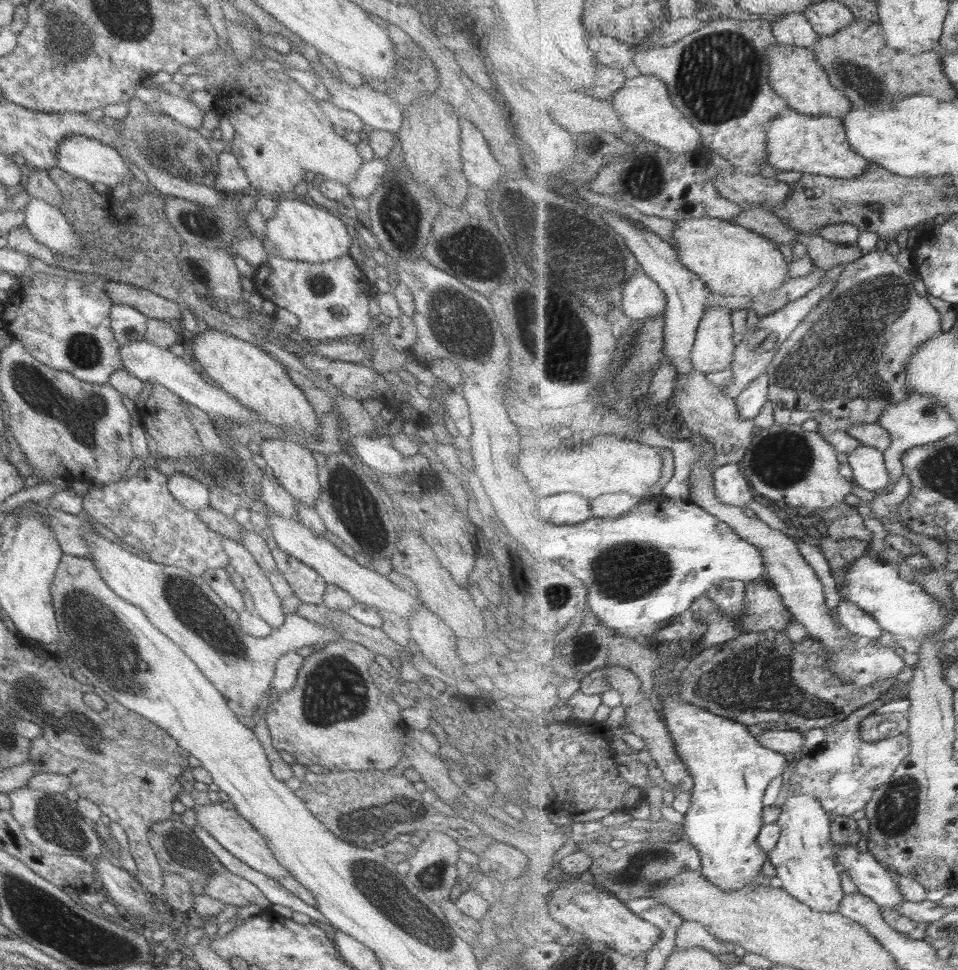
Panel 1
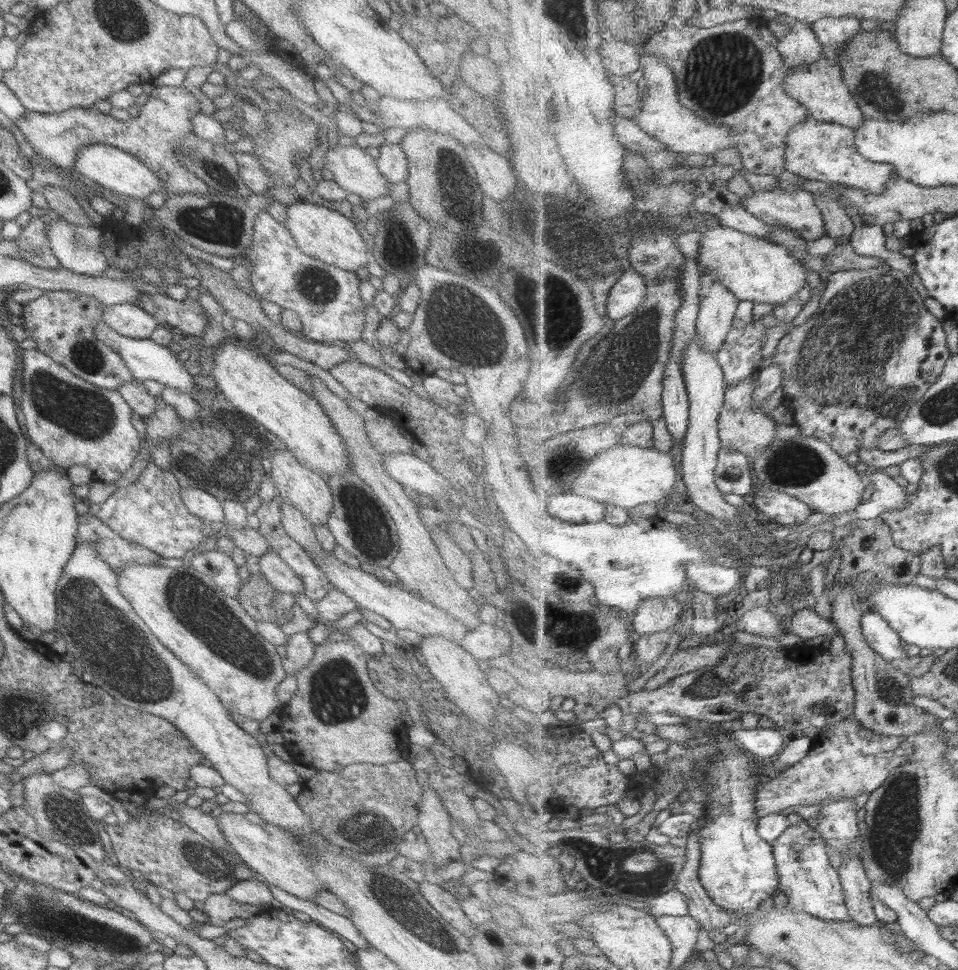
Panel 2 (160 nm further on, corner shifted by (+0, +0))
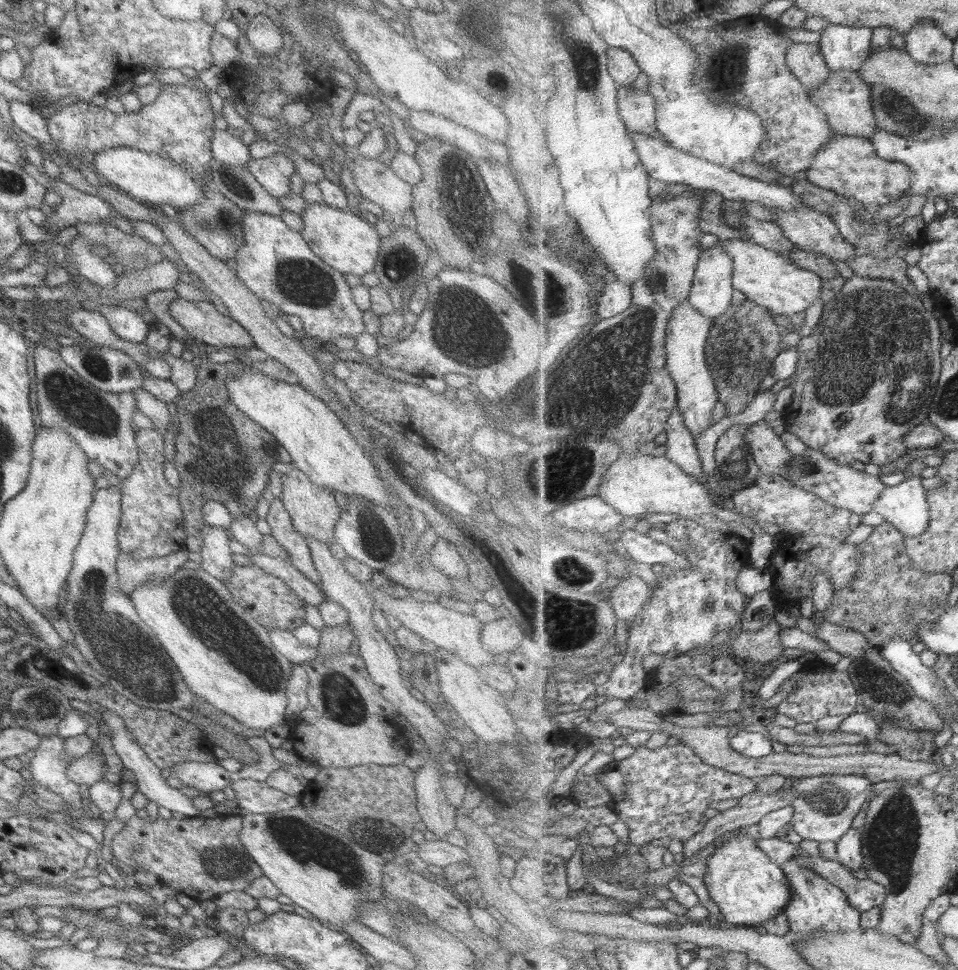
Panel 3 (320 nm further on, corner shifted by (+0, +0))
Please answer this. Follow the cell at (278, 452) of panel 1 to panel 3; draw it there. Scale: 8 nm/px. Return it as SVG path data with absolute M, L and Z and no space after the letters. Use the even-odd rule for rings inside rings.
M293 468L290 472L279 474L281 480L281 493L278 500L290 518L293 531L303 539L313 539L323 544L334 541L334 525L339 519L340 509L336 496L321 487L315 487L305 474Z

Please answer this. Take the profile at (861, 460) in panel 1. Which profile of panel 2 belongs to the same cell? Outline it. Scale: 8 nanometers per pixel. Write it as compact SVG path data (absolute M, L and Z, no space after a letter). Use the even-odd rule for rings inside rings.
M868 468L863 474L874 488L870 499L862 503L854 513L837 514L833 521L835 526L846 526L857 520L879 519L884 512L905 509L909 494L901 484L875 468Z

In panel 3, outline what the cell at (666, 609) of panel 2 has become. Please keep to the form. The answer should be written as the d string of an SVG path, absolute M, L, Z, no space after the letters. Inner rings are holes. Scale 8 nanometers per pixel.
M631 575L629 579L621 581L608 591L605 596L610 599L617 619L628 621L639 616L651 602L652 588L640 577Z

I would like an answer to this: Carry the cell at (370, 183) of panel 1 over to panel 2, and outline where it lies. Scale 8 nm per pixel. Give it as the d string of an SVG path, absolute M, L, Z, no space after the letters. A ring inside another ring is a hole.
M384 144L379 149L375 164L379 174L391 186L404 182L408 177L407 161L399 145Z

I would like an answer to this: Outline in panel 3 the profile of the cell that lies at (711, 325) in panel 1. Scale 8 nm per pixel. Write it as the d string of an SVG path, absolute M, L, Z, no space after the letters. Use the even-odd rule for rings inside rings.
M718 241L702 251L688 301L714 322L733 302L733 280L734 260Z

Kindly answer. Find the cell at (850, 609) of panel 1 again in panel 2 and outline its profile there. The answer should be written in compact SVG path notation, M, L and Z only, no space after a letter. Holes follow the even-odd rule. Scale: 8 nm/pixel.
M867 611L861 622L863 633L880 656L890 660L912 661L912 657L908 657L903 651L905 642L901 635L893 630L885 618L873 611Z

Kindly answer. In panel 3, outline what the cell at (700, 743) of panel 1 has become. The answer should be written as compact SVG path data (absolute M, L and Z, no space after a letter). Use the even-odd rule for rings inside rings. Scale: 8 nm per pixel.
M751 837L733 838L718 846L705 860L707 871L703 881L709 896L719 906L725 925L762 925L784 912L792 901L788 874L757 846L757 841Z

